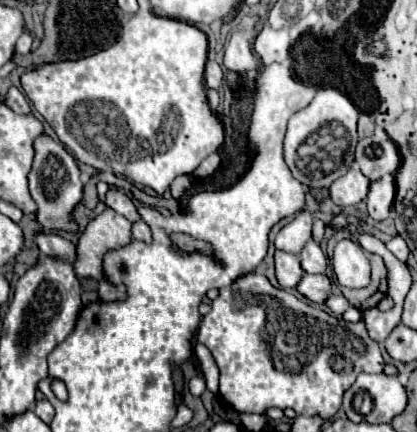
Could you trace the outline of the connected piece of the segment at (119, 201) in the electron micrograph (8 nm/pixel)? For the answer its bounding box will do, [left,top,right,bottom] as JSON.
[103,188,141,222]

